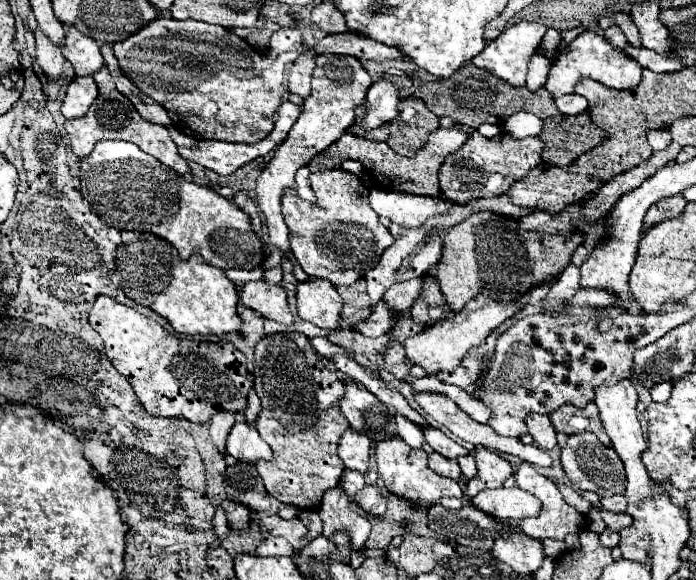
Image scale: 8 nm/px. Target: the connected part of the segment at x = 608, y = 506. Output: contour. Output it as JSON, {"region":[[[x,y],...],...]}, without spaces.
{"region":[[[610,496],[610,498],[600,498],[602,508],[610,512],[626,512],[626,496]]]}

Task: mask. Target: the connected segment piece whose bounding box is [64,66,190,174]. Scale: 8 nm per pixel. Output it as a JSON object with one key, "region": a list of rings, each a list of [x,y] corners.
{"region":[[[106,66],[100,72],[94,74],[94,80],[98,84],[98,98],[90,106],[88,114],[78,118],[78,120],[66,120],[66,124],[64,124],[64,128],[66,128],[68,136],[70,136],[70,148],[78,158],[86,158],[94,150],[96,142],[100,142],[100,140],[126,140],[126,142],[134,142],[144,152],[148,152],[154,158],[158,158],[164,166],[170,166],[172,170],[176,170],[180,174],[190,174],[190,166],[180,156],[178,146],[174,144],[168,128],[162,128],[158,124],[150,124],[150,122],[142,120],[142,116],[138,116],[138,112],[130,104],[130,100],[126,100],[126,96],[122,96],[114,88],[114,80],[112,80],[112,76],[110,76]]]}

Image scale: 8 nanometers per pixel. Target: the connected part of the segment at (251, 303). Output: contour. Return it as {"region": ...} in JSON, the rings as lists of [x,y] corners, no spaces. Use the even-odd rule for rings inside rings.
{"region":[[[266,280],[248,282],[242,288],[240,302],[268,320],[292,324],[292,314],[286,304],[286,290],[280,284],[268,284]]]}

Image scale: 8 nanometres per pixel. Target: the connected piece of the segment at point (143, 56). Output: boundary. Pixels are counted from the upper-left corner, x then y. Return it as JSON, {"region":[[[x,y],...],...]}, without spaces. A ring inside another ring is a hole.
{"region":[[[160,16],[158,20],[154,20],[154,24],[148,24],[148,28],[142,28],[142,32],[136,32],[134,36],[130,36],[130,40],[114,44],[112,50],[114,50],[114,56],[118,58],[122,74],[138,90],[146,92],[148,96],[152,96],[158,104],[162,104],[166,108],[166,112],[172,118],[174,128],[178,128],[180,132],[186,132],[188,136],[194,136],[198,140],[224,140],[224,142],[246,142],[246,144],[252,144],[252,142],[258,142],[258,140],[266,138],[272,132],[272,128],[274,128],[274,114],[276,114],[276,110],[278,110],[278,106],[282,104],[282,98],[284,98],[284,86],[280,82],[280,76],[284,76],[286,66],[292,64],[302,54],[304,42],[302,42],[300,30],[296,30],[296,28],[280,28],[278,32],[274,32],[270,36],[270,44],[268,44],[266,52],[260,52],[254,46],[250,46],[244,38],[240,38],[238,34],[234,34],[232,30],[226,30],[222,26],[212,26],[212,24],[204,24],[204,22],[198,22],[198,20],[176,20],[176,18]]]}

